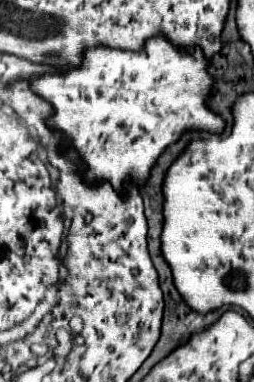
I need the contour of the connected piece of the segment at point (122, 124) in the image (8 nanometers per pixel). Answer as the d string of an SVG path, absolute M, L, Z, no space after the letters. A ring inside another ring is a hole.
M154 37L148 39L146 47L138 53L92 47L86 51L86 63L82 63L80 69L58 69L56 75L34 77L32 87L34 93L52 103L54 117L50 117L48 123L66 133L70 145L78 149L86 163L90 163L90 175L94 175L94 179L106 179L116 187L122 187L122 183L130 177L134 185L140 185L146 181L148 171L160 153L172 145L184 129L202 129L210 133L220 133L224 129L224 119L206 109L206 97L212 85L212 77L206 67L208 61L202 57L202 51L188 55L176 49L170 41Z

